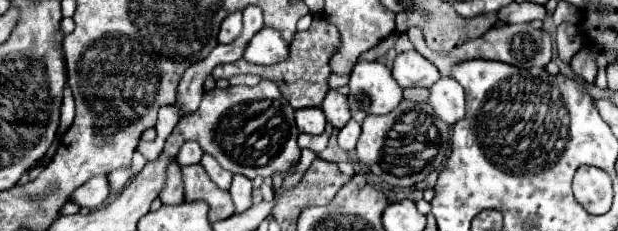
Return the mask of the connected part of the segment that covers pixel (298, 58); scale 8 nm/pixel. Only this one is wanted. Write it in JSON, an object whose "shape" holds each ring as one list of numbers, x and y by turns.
{"shape":[[313,17,311,27,307,31,295,35,293,49,285,61,263,67,263,65,253,65,253,63,247,63,245,59,239,59,235,63,215,67,213,79,217,81,217,79,229,79,239,73,253,73,253,75,259,75,261,79,273,81,279,87,279,91,285,95,285,99,293,105,293,109,319,107,327,95,327,77,331,73,329,55,331,55,331,51,335,51,337,45,339,45,339,31,335,31,335,27,331,27,331,23,327,23,323,17]]}

